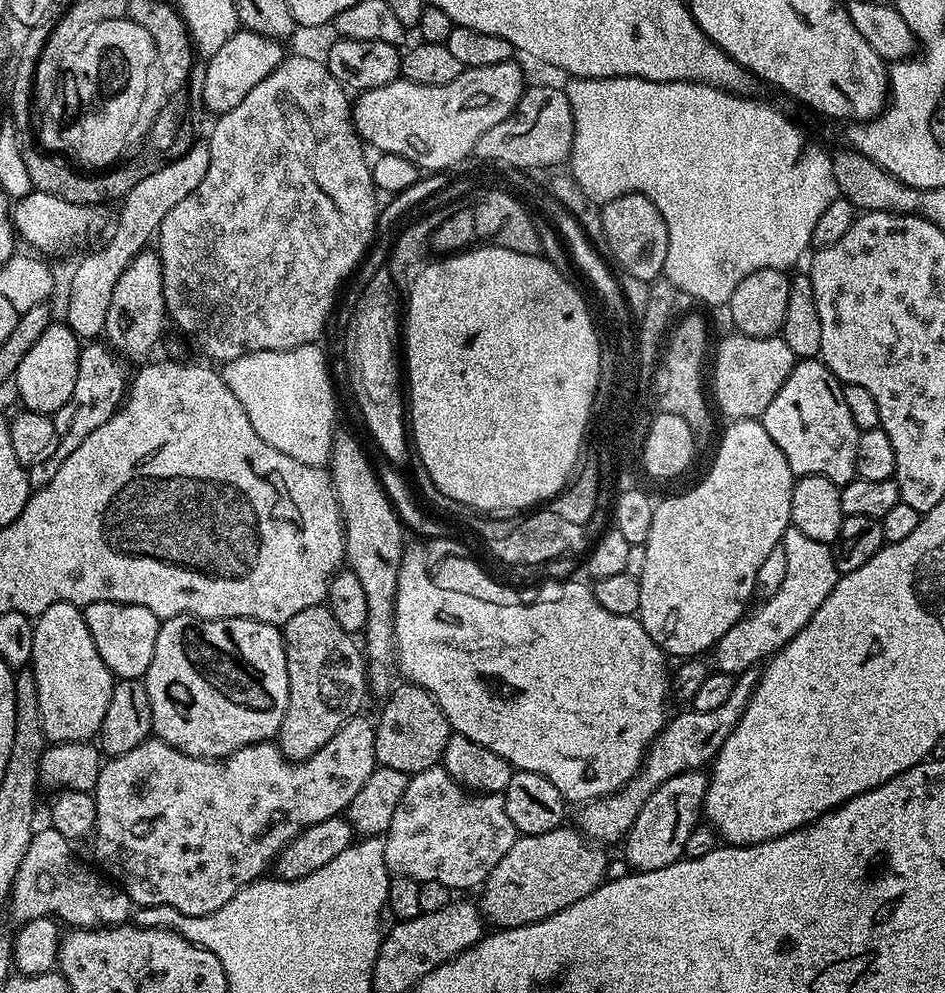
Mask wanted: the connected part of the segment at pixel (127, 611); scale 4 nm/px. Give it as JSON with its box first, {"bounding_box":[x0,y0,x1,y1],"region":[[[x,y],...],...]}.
{"bounding_box":[83,602,161,680],"region":[[[94,602],[83,609],[86,626],[102,654],[102,662],[121,680],[138,680],[148,672],[154,658],[154,642],[158,642],[161,619],[150,610],[137,604],[118,602]]]}

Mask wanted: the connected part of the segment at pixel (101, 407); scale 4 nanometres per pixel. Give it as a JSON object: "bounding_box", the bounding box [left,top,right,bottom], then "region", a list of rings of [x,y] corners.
{"bounding_box":[27,342,130,489],"region":[[[88,342],[80,349],[78,358],[78,379],[74,381],[74,394],[70,394],[70,402],[62,406],[54,414],[56,421],[56,441],[50,446],[50,451],[42,458],[42,462],[27,465],[29,489],[44,488],[58,474],[58,466],[102,426],[102,422],[110,422],[115,412],[119,412],[120,405],[130,387],[130,372],[127,372],[125,361],[117,356],[107,343]]]}

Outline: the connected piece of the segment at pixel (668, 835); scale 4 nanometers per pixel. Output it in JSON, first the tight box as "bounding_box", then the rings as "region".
{"bounding_box":[622,770,709,872],"region":[[[704,770],[674,774],[674,778],[666,778],[666,782],[662,782],[662,786],[658,786],[658,790],[654,790],[654,794],[646,798],[646,806],[642,806],[638,818],[634,818],[634,826],[628,831],[622,844],[622,856],[627,860],[629,869],[637,872],[662,870],[662,866],[670,866],[683,857],[687,838],[702,820],[704,799],[708,793],[708,778],[709,773]]]}

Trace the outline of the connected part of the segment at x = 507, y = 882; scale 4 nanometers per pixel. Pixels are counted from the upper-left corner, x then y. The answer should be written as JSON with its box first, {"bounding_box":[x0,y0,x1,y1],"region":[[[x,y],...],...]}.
{"bounding_box":[478,827,609,928],"region":[[[568,827],[546,830],[546,834],[517,835],[514,846],[502,854],[502,862],[490,870],[478,892],[478,907],[489,925],[517,928],[545,920],[574,902],[582,902],[604,883],[609,854],[583,832]]]}

